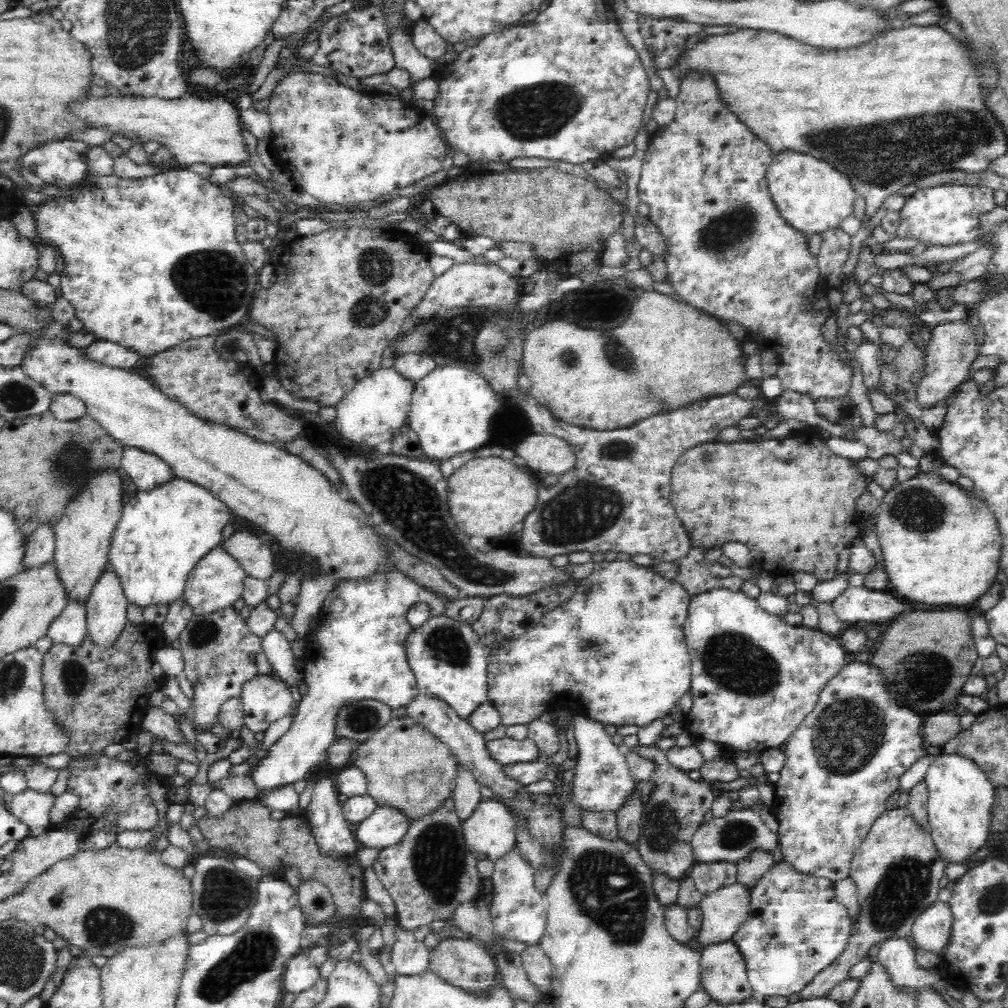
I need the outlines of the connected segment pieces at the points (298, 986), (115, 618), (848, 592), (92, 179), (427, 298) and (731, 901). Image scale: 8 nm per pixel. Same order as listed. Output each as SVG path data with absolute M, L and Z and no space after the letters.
M306 954L295 955L287 962L283 972L284 990L290 994L308 990L320 978L318 969Z
M108 560L87 596L87 630L94 641L107 647L115 641L127 619L128 597L116 567Z
M864 585L846 588L830 605L838 620L847 626L873 624L881 627L905 608L892 595L870 590Z
M188 168L169 169L158 172L153 176L142 178L122 178L115 173L94 174L88 171L79 181L66 187L66 194L46 196L30 206L30 218L34 224L34 234L30 240L36 246L46 250L58 250L62 257L62 297L66 298L76 310L75 316L84 323L87 333L94 333L96 339L111 341L125 347L140 351L142 355L153 355L166 352L174 346L189 342L190 340L216 336L217 333L232 330L241 326L241 320L248 314L248 308L258 290L259 273L252 268L245 258L242 245L236 239L236 220L232 199L228 199L208 179L192 172Z
M475 263L456 264L451 270L435 278L421 302L411 312L411 318L412 322L414 322L414 327L420 327L421 325L429 324L434 318L439 316L439 313L446 310L468 305L512 307L512 304L516 304L518 299L516 285L514 285L512 277L508 276L498 266Z
M739 883L708 893L699 902L702 911L700 926L694 932L693 945L701 950L712 946L712 944L722 944L722 942L732 941L734 934L742 928L749 915L750 906L749 890L740 886Z

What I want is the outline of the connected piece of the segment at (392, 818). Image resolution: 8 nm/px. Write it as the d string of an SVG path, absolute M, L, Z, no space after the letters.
M377 806L374 813L362 822L356 830L359 846L378 849L396 845L406 834L411 816L398 806Z

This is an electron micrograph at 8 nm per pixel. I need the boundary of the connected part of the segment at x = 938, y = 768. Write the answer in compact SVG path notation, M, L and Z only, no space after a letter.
M941 752L930 762L923 782L927 788L928 819L936 848L947 861L965 862L988 837L993 784L971 758L959 752Z

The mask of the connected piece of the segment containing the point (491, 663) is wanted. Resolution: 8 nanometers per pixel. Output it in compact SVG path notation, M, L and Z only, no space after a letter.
M602 561L601 563L595 563L592 574L588 578L584 578L577 582L576 592L572 595L572 598L569 598L564 604L557 606L552 612L545 614L538 623L538 626L531 628L528 632L521 634L517 637L510 637L509 639L503 639L501 643L498 641L491 642L489 645L485 645L486 649L486 660L487 660L487 699L494 705L494 708L497 710L497 713L500 715L501 723L504 726L512 726L512 724L528 724L534 719L544 718L547 712L550 709L570 709L572 712L577 715L585 714L590 719L600 722L603 726L606 724L613 724L616 727L619 726L638 726L638 728L644 728L656 720L668 718L672 708L678 704L678 701L682 696L686 696L691 687L691 660L690 660L690 651L688 650L688 641L686 641L685 634L683 633L683 624L686 622L688 616L688 601L691 596L686 593L686 591L679 585L676 584L672 579L664 577L664 575L658 573L654 567L643 567L642 565L636 565L630 561Z

